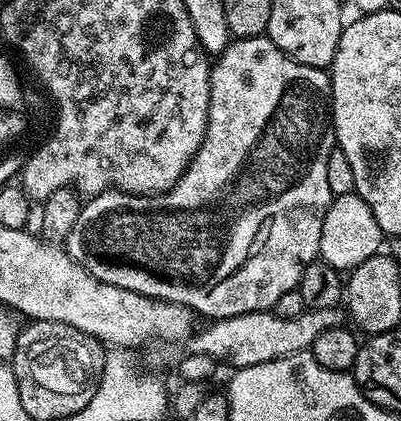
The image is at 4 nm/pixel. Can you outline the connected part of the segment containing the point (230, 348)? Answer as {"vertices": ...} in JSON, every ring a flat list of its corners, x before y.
{"vertices":[[340,307,313,311,306,309,298,317,278,317,271,310,242,313,211,320,205,331,198,332,189,341,187,350,193,355,207,355,221,364,229,363,229,368,239,369,309,350,318,333,326,333,326,329,341,326,345,319,345,312]]}

